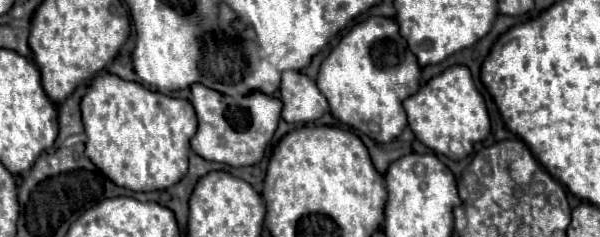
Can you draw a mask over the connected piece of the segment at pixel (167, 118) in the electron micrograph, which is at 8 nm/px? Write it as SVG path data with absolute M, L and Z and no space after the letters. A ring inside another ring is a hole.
M101 74L87 88L81 114L87 134L85 156L117 186L133 192L165 190L187 174L189 140L197 130L197 116L189 100L169 98L137 82Z

